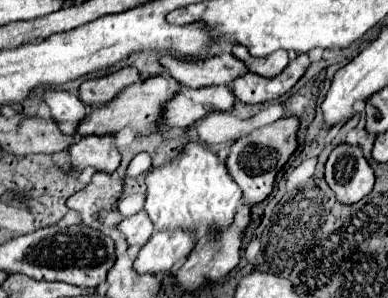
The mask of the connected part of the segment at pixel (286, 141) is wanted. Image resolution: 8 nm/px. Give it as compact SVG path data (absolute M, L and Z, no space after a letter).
M282 117L272 125L260 127L256 131L252 131L250 135L240 137L232 145L232 153L226 161L226 167L228 167L228 173L232 175L232 179L242 189L242 205L256 205L272 193L272 185L274 185L278 171L286 165L286 161L298 147L298 141L296 141L298 125L300 123L296 117Z

